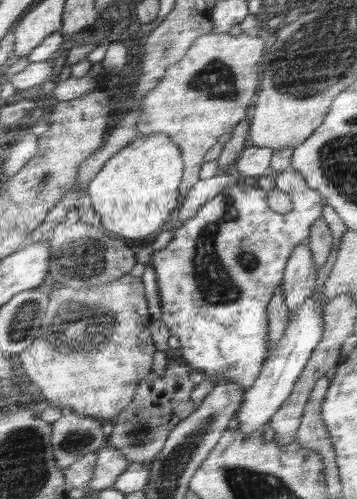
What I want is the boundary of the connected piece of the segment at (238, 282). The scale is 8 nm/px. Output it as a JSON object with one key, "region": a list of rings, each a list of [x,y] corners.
{"region":[[[290,166],[284,171],[274,175],[274,183],[276,183],[276,188],[280,189],[280,191],[287,192],[287,194],[291,196],[292,203],[294,203],[292,211],[281,214],[280,212],[272,210],[271,204],[269,203],[269,191],[264,190],[264,187],[250,186],[248,180],[240,181],[239,184],[224,188],[222,192],[208,200],[206,204],[203,204],[192,218],[186,220],[186,222],[176,230],[168,246],[160,251],[155,251],[150,260],[157,277],[158,295],[161,299],[160,309],[162,322],[169,328],[170,335],[178,337],[180,341],[179,349],[182,351],[184,359],[187,360],[187,364],[189,364],[194,371],[205,373],[207,377],[216,380],[226,378],[236,383],[236,385],[240,385],[240,387],[245,390],[254,385],[255,379],[259,377],[260,371],[263,370],[266,358],[269,357],[270,346],[268,346],[268,339],[271,337],[270,320],[267,318],[267,307],[270,305],[271,298],[274,297],[277,287],[279,287],[283,281],[283,274],[286,273],[287,262],[293,250],[295,250],[297,246],[300,246],[301,243],[307,241],[311,226],[321,217],[322,208],[325,206],[325,201],[323,196],[319,194],[319,191],[312,188],[303,178],[303,175],[300,175],[299,172],[292,169]]]}

